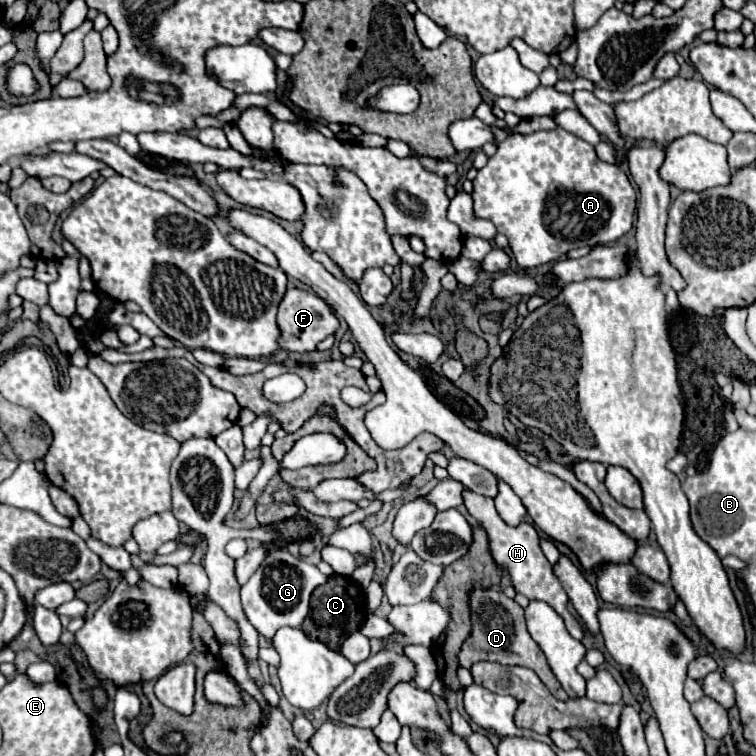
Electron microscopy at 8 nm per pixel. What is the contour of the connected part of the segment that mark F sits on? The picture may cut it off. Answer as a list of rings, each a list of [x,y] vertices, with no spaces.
[[[292,288],[292,290],[286,290],[282,302],[278,304],[276,324],[278,324],[278,330],[280,330],[278,344],[284,350],[306,352],[306,350],[314,350],[320,340],[324,340],[326,336],[336,332],[338,318],[330,312],[328,304],[320,296],[304,292],[304,290],[298,290],[298,288]]]

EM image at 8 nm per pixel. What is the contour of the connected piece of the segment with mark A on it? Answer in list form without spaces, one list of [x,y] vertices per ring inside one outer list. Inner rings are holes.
[[[562,128],[508,136],[500,142],[496,154],[488,158],[488,164],[478,170],[472,184],[474,216],[490,220],[496,230],[508,238],[510,250],[520,268],[542,266],[572,248],[616,242],[632,228],[636,210],[636,192],[626,172],[616,164],[602,162],[592,144]]]

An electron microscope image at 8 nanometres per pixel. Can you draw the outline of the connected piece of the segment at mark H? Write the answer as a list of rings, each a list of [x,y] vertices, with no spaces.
[[[470,490],[464,492],[464,504],[466,504],[468,512],[486,530],[486,534],[488,534],[488,550],[490,550],[494,562],[498,564],[498,568],[502,568],[510,576],[514,590],[518,594],[524,594],[530,600],[544,600],[544,602],[548,602],[564,618],[568,632],[576,640],[582,640],[584,638],[584,628],[576,620],[576,616],[572,616],[568,612],[568,594],[560,586],[558,578],[552,574],[552,566],[550,566],[550,562],[546,560],[546,556],[542,554],[542,550],[538,546],[538,532],[536,532],[534,524],[522,522],[520,526],[508,526],[500,518],[500,514],[496,512],[496,506],[494,506],[494,500],[492,498],[482,496],[482,494],[476,494],[476,492],[470,492]]]

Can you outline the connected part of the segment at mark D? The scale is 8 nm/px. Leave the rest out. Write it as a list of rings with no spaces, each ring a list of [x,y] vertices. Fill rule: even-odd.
[[[498,586],[472,588],[468,592],[468,604],[470,604],[472,634],[464,640],[464,644],[458,652],[458,660],[464,668],[470,668],[474,662],[480,662],[480,660],[500,662],[500,664],[508,664],[508,666],[526,666],[538,674],[538,678],[546,684],[546,688],[550,688],[550,692],[558,700],[568,698],[568,694],[562,690],[558,678],[552,674],[544,652],[528,634],[526,622],[524,622],[524,610],[512,598],[508,598]]]

